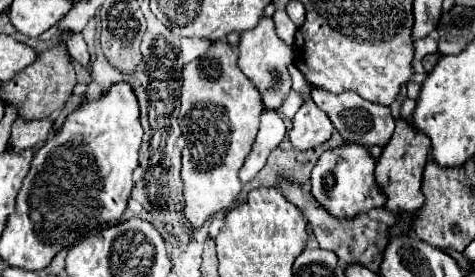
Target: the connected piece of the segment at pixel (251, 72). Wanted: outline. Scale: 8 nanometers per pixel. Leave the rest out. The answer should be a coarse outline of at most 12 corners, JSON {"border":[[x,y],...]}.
{"border":[[273,17],[241,33],[239,69],[281,109],[291,91],[293,47]]}

